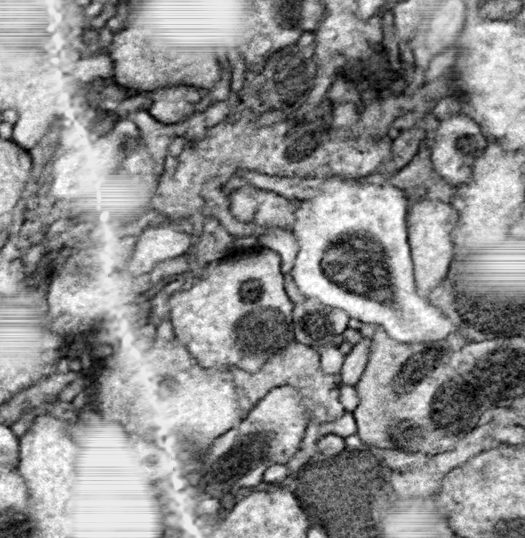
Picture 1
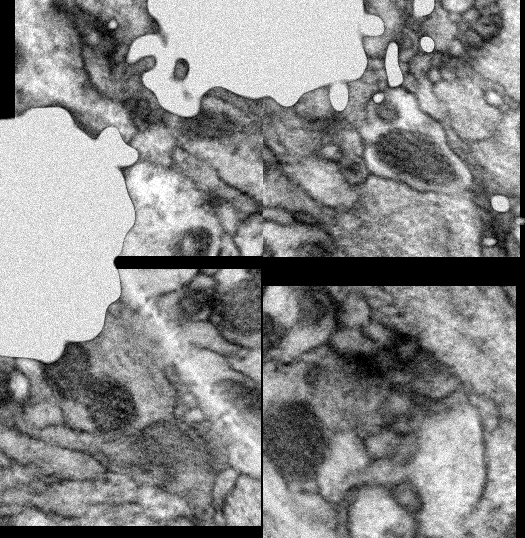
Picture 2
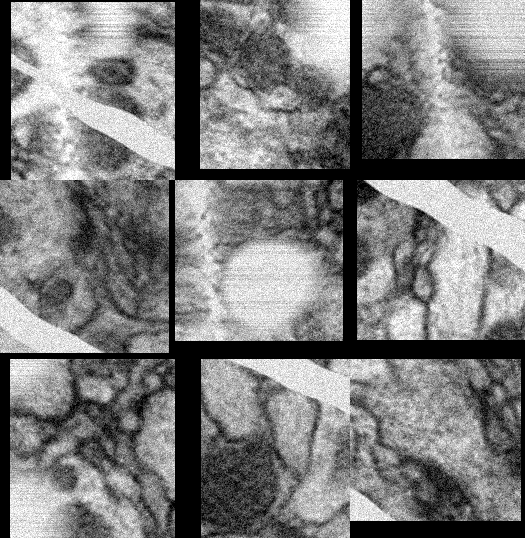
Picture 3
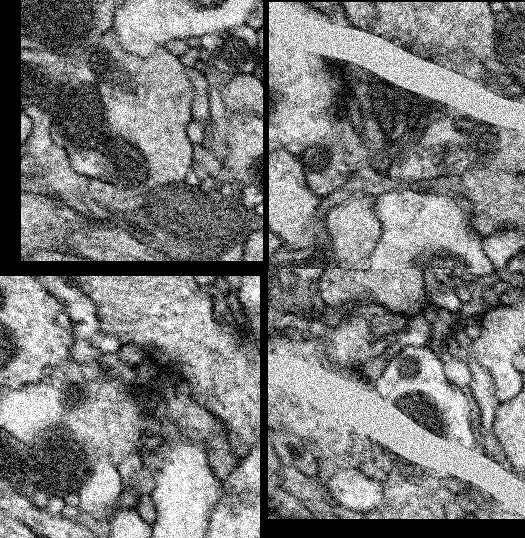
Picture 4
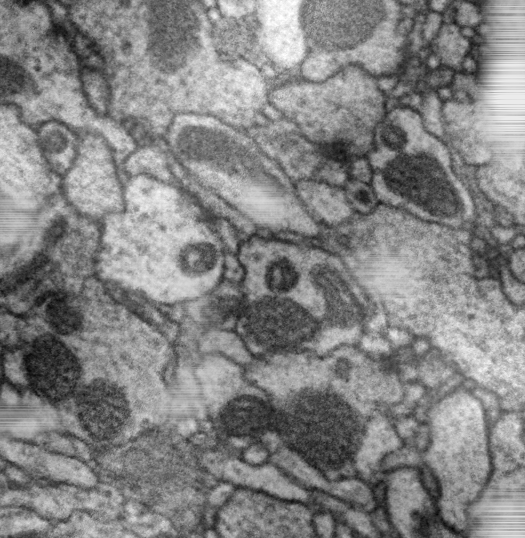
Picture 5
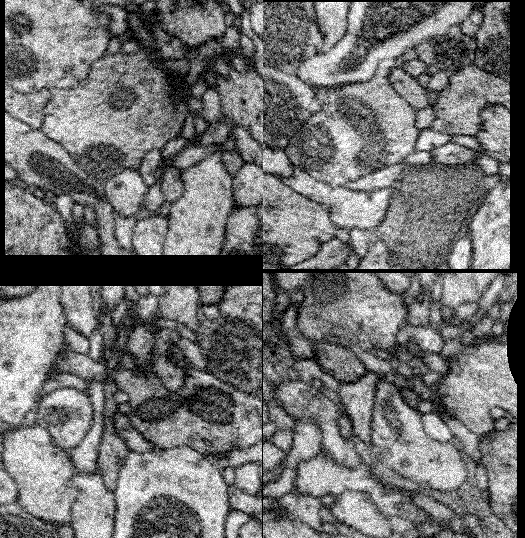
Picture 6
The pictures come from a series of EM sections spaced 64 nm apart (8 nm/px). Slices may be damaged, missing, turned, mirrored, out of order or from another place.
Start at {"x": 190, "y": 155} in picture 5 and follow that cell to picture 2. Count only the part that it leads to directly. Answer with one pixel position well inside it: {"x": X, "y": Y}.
{"x": 247, "y": 156}

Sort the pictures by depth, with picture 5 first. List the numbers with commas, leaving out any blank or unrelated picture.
5, 2, 4, 3, 1, 6

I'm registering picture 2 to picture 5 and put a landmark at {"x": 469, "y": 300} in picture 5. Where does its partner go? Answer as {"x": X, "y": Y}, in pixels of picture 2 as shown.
{"x": 468, "y": 298}

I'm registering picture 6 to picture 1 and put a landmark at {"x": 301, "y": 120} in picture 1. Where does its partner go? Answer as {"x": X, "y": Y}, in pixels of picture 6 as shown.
{"x": 217, "y": 389}

